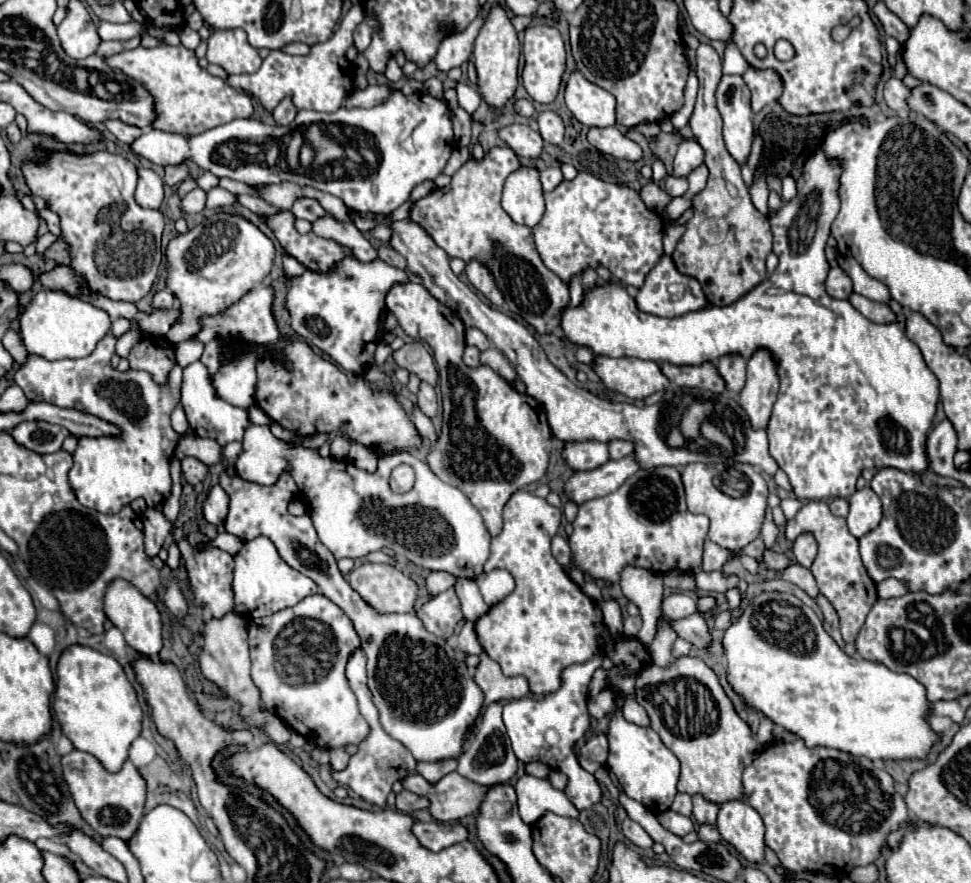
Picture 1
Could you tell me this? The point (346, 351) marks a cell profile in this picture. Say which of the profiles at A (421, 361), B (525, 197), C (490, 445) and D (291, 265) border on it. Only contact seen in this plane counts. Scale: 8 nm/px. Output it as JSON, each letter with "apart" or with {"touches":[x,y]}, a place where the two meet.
{"A":"apart","B":"apart","C":{"touches":[389,289]},"D":{"touches":[297,277]}}

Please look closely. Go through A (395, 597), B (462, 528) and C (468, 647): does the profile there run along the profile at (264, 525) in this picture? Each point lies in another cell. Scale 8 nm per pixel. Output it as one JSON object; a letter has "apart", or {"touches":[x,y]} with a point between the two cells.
{"A":{"touches":[369,603]},"B":{"touches":[274,482]},"C":{"touches":[460,653]}}

